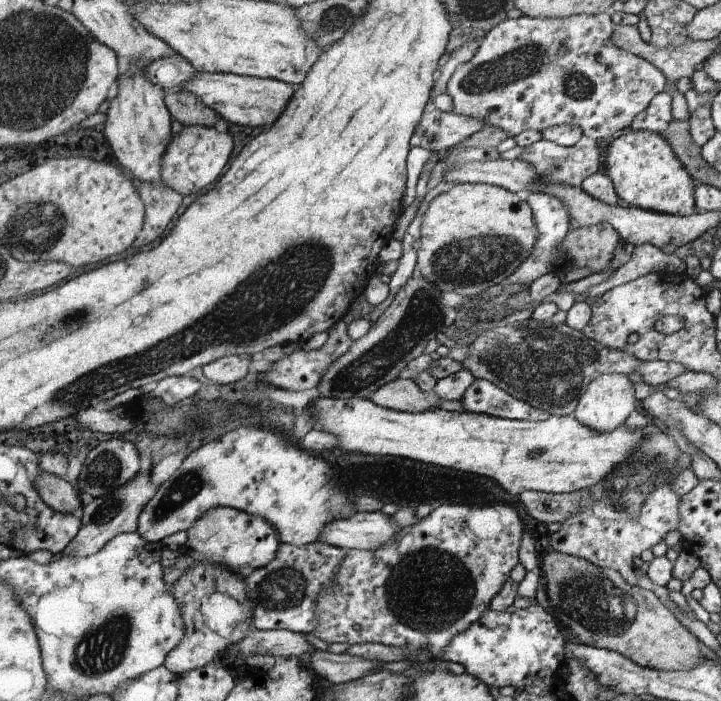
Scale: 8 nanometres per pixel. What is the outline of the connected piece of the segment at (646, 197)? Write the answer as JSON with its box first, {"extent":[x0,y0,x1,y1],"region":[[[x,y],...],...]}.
{"extent":[604,130,697,215],"region":[[[633,130],[619,136],[610,144],[604,166],[624,204],[671,215],[695,213],[697,184],[661,133]]]}

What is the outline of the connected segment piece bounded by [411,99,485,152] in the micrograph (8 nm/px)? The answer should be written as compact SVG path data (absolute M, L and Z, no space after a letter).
M431 99L411 145L412 148L422 147L433 152L449 151L473 134L480 132L484 126L485 123L470 117L441 112L439 108L435 108Z

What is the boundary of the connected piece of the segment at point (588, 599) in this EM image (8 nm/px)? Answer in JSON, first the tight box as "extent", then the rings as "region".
{"extent":[540,550,705,671],"region":[[[554,550],[544,556],[540,569],[553,616],[583,645],[616,651],[643,667],[661,671],[694,670],[704,662],[705,656],[697,644],[697,636],[679,624],[673,612],[661,604],[659,596],[651,588],[630,586],[617,570],[602,568],[585,558]]]}

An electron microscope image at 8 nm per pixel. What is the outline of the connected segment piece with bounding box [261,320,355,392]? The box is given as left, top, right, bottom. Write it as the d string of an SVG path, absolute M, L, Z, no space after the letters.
M341 320L337 325L332 327L329 331L329 339L327 339L326 343L318 350L305 352L305 350L301 349L299 352L293 351L290 355L286 355L279 361L273 362L270 366L270 370L264 372L261 381L277 389L284 389L290 392L316 388L332 364L341 358L341 356L344 356L355 342L351 340L351 336L347 334L347 326L348 323L345 320Z

